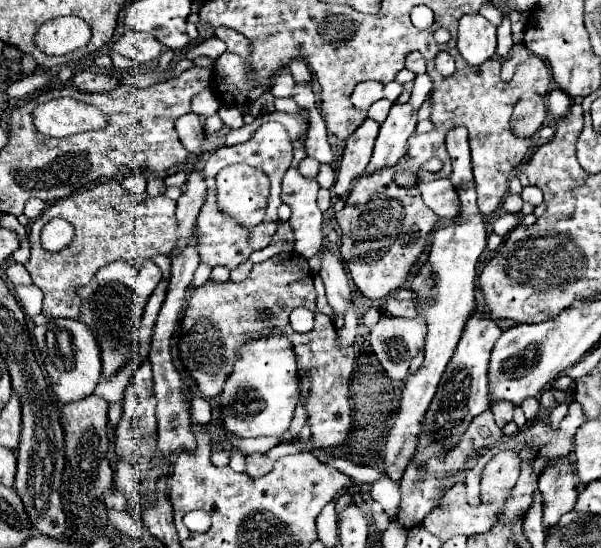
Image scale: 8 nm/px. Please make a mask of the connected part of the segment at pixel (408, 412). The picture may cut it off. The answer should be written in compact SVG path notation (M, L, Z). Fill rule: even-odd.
M463 126L451 128L445 136L445 146L453 160L451 182L457 186L457 192L459 192L461 216L453 224L433 232L429 260L423 264L419 274L411 280L411 290L417 292L417 298L415 298L417 312L419 312L419 316L427 318L429 332L425 338L425 360L417 372L409 374L405 378L399 414L395 418L395 424L393 424L387 444L385 444L385 458L383 458L385 472L393 482L401 480L411 456L415 454L415 446L419 444L419 434L423 432L421 430L423 414L427 412L427 406L431 404L431 400L435 396L441 374L443 374L447 362L451 360L455 346L461 338L463 326L475 308L475 276L477 276L475 264L487 246L487 222L483 220L483 214L477 208L467 128L463 128Z

